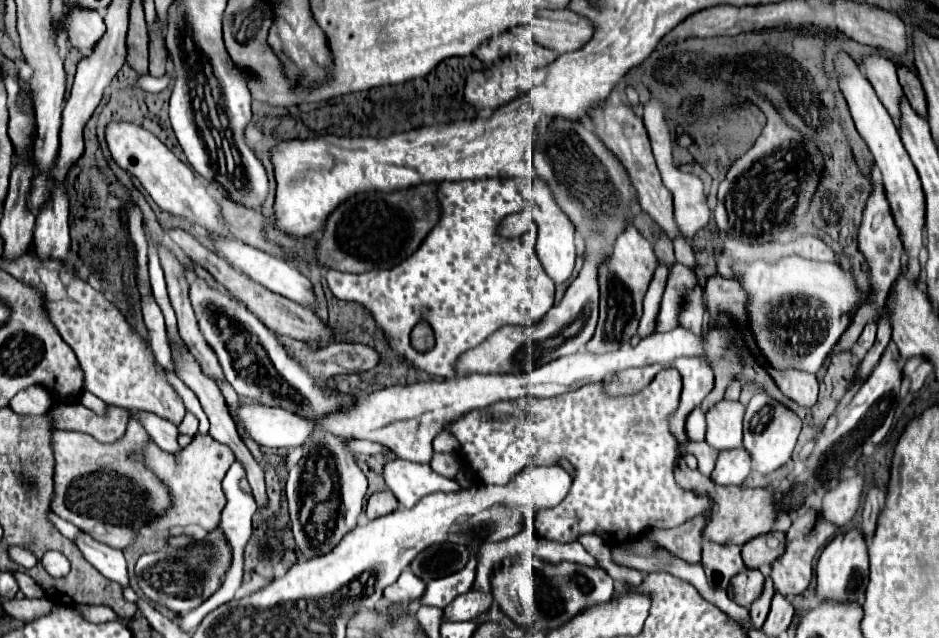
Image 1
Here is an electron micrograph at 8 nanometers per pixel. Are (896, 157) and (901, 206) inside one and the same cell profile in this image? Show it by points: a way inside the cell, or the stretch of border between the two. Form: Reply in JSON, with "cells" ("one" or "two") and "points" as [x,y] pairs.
{"cells":"one","points":[[901,182]]}

